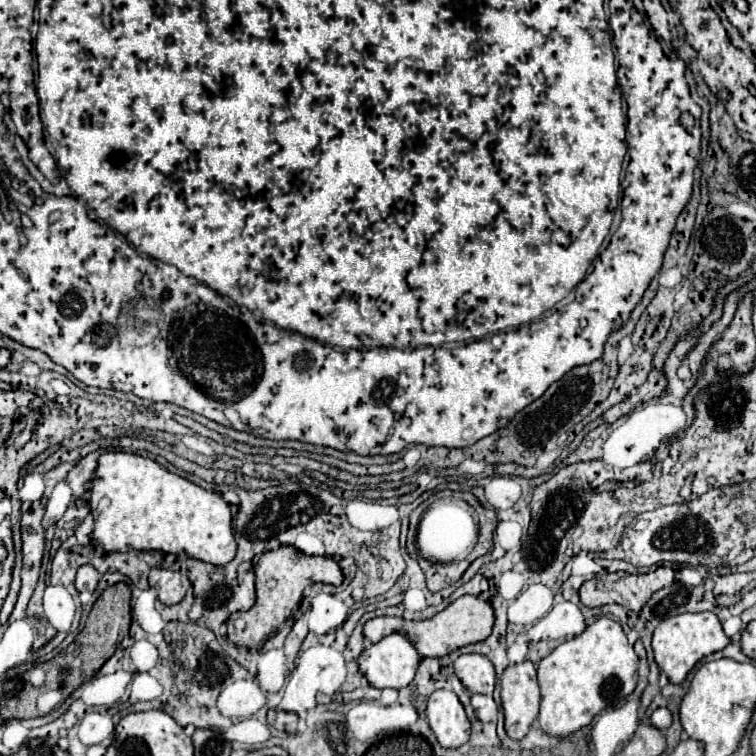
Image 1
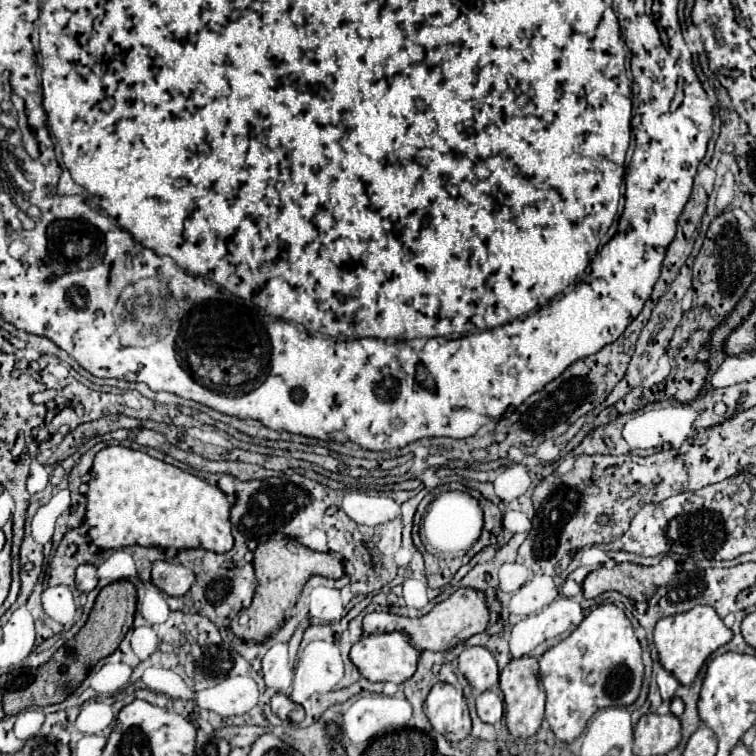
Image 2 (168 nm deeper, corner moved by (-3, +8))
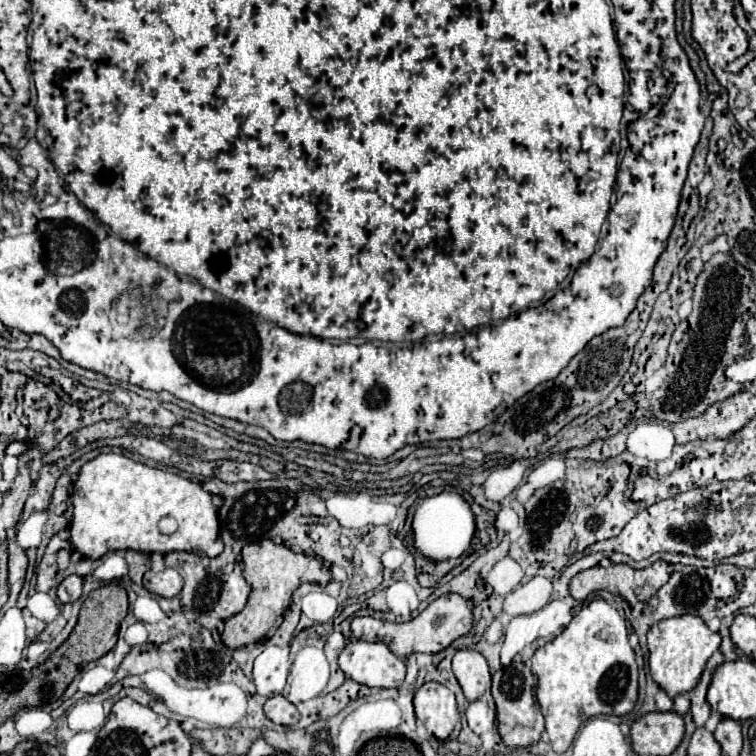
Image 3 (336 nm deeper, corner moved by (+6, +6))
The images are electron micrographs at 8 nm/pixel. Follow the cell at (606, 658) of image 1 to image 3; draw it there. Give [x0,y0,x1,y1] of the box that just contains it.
[531,600,637,754]

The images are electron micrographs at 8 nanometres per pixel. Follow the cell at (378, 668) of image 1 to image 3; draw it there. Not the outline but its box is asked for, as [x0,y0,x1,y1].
[339,638,405,688]

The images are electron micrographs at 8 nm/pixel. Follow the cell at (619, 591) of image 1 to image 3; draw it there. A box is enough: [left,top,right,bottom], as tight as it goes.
[569,560,669,608]

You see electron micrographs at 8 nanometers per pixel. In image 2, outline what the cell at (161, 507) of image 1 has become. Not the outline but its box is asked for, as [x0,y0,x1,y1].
[86,446,232,550]

